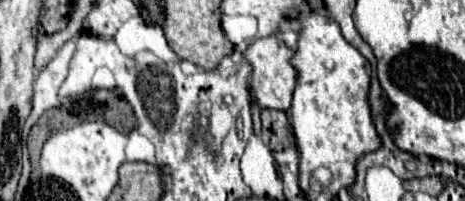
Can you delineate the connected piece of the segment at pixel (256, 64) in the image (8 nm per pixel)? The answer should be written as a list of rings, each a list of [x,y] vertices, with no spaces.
[[[285,30],[285,32],[277,32],[273,36],[267,36],[267,38],[259,38],[247,48],[245,56],[253,66],[249,84],[253,88],[253,96],[257,98],[257,104],[261,108],[289,110],[291,96],[293,96],[295,84],[297,84],[297,70],[291,64],[293,54],[297,52],[297,40],[299,40],[299,32]]]

